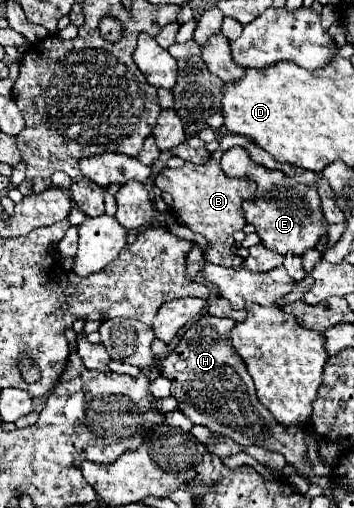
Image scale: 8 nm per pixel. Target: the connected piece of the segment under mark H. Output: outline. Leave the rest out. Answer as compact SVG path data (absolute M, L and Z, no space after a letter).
M207 313L193 327L187 329L187 333L181 337L177 349L169 357L165 357L161 361L161 365L159 365L161 375L165 375L165 377L169 377L173 381L171 383L171 395L177 397L179 409L195 425L205 425L213 433L231 437L235 443L245 445L245 447L247 445L259 445L259 447L265 447L269 451L277 451L277 453L281 453L287 459L287 463L297 467L299 475L309 475L311 477L313 475L313 467L311 467L311 463L305 457L307 445L305 445L303 429L301 427L285 427L285 425L277 423L273 419L273 415L259 403L259 399L255 395L253 379L251 379L251 375L247 373L247 367L245 367L245 361L237 355L237 351L229 343L229 331L233 329L233 325L235 325L233 319L219 319L219 317L213 317L213 315Z

